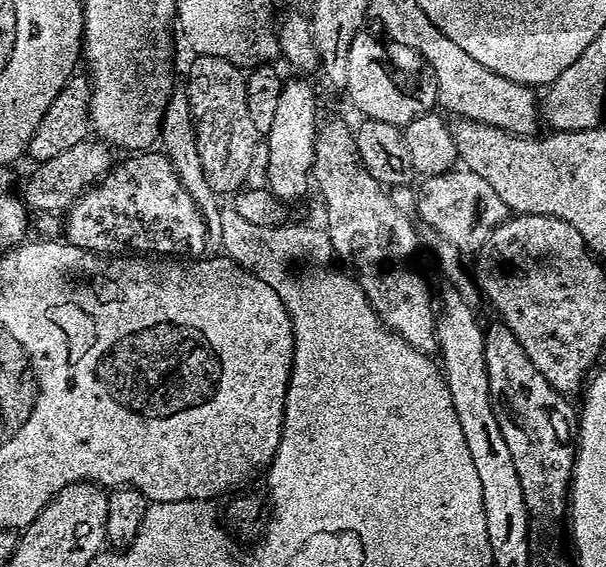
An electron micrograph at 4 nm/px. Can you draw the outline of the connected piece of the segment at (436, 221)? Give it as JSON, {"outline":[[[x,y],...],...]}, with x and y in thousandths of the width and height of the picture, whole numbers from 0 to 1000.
{"outline":[[[746,298],[726,309],[706,309],[690,325],[688,342],[682,353],[682,363],[691,370],[690,384],[721,404],[728,416],[748,427],[764,446],[789,444],[800,432],[804,413],[820,397],[832,393],[840,384],[840,369],[820,340],[814,340],[807,319],[800,312],[787,312],[787,305],[769,298]]]}

